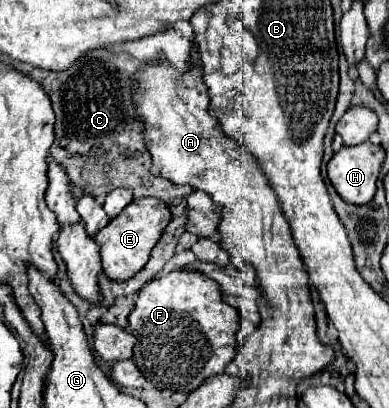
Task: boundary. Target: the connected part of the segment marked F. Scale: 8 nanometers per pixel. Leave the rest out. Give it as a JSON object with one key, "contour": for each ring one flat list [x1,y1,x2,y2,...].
{"contour":[[174,270,160,278,150,280,138,294,134,310,130,312,128,320,130,320,128,330,136,338,132,360,140,368,144,378,160,390,192,392,200,384,204,384,206,378,210,378,210,370,212,376,222,374,226,364,236,356,236,332,240,326,238,312,222,300,220,288,216,288,216,284,204,274]]}

